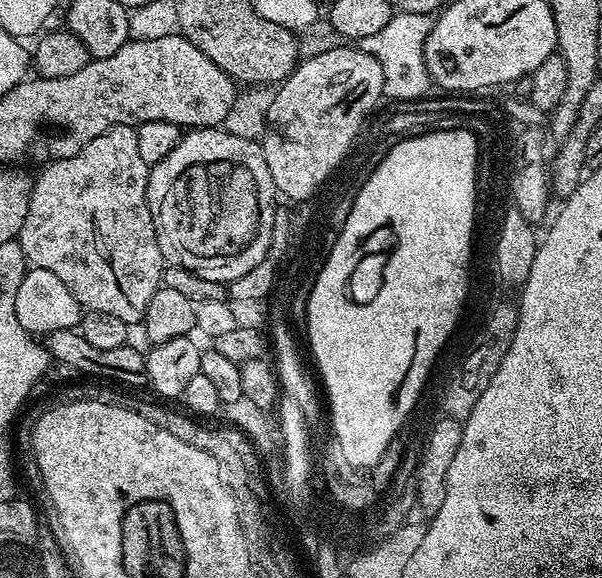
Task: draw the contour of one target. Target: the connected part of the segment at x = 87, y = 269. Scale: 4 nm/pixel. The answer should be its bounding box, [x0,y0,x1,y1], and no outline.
[18,125,166,327]

